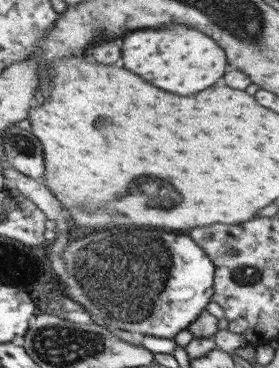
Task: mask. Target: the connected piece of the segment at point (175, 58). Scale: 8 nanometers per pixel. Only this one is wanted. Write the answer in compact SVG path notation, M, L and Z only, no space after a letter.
M174 24L172 28L164 30L134 30L124 38L122 60L128 70L146 78L150 84L180 96L206 90L216 80L220 80L226 70L224 50L210 36L182 24Z

